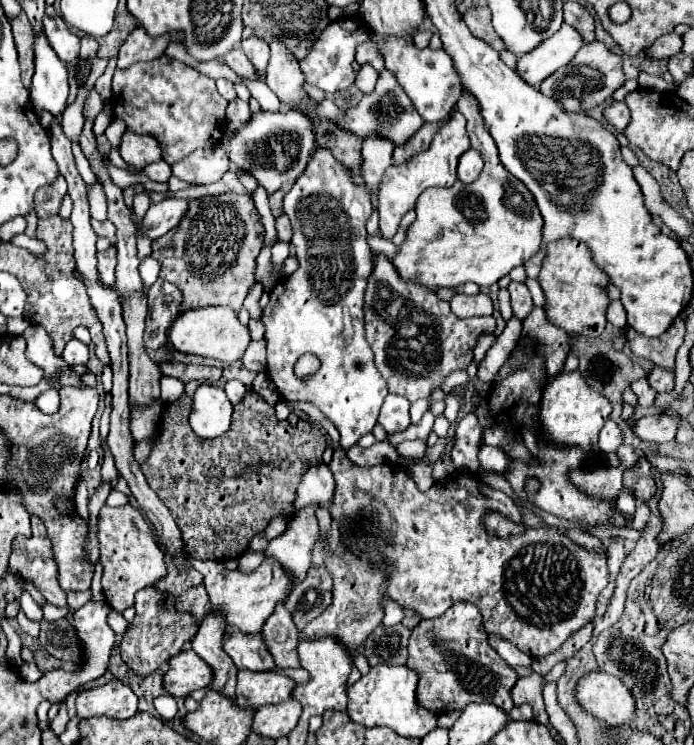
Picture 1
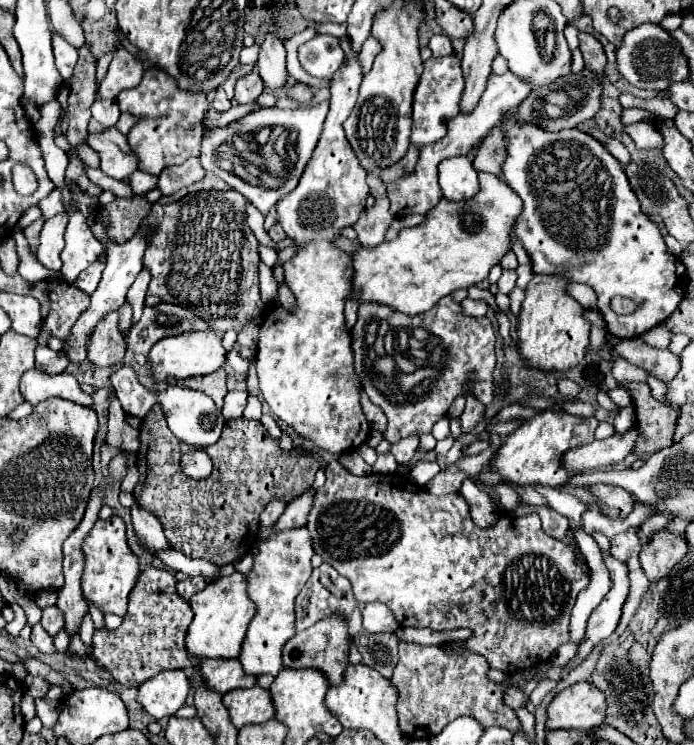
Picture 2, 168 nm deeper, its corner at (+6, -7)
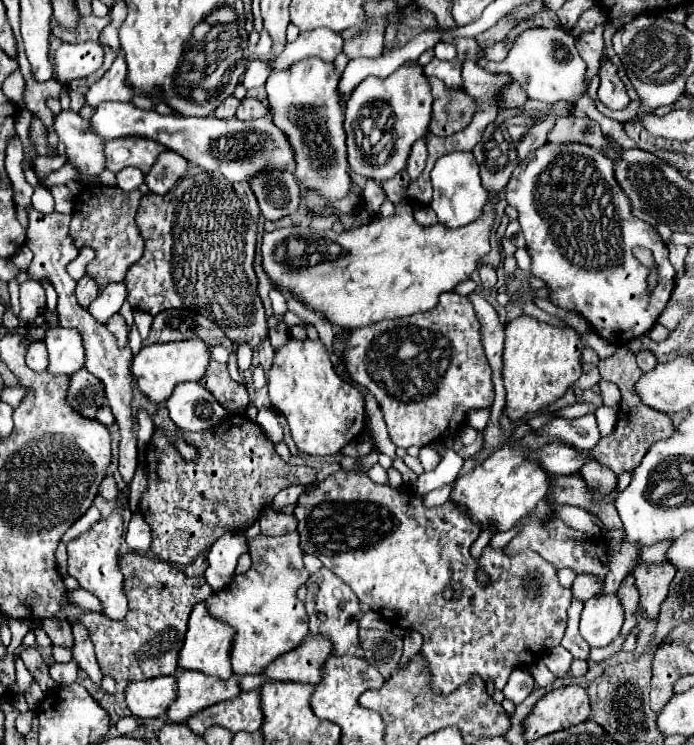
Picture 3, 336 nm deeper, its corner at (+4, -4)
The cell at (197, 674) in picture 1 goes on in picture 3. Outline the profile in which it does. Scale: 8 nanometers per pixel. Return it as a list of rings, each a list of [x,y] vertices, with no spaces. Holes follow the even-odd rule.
[[[162,675],[150,681],[130,683],[126,687],[126,705],[138,719],[164,717],[178,697],[178,679]]]

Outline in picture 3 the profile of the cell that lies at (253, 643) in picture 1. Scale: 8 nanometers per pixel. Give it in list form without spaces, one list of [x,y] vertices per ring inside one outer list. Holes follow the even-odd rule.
[[[182,671],[178,677],[178,699],[170,707],[168,721],[186,723],[194,711],[216,705],[226,699],[234,699],[240,693],[238,675],[230,679],[216,679],[202,671]]]

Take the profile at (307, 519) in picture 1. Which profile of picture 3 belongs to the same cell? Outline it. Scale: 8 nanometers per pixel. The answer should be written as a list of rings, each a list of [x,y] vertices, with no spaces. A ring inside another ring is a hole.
[[[288,533],[282,537],[268,537],[268,535],[256,535],[252,539],[248,539],[248,553],[252,557],[252,567],[242,573],[236,575],[230,585],[218,593],[212,593],[206,603],[208,603],[208,611],[210,615],[230,623],[236,629],[234,635],[234,643],[232,643],[232,669],[236,675],[252,675],[252,673],[262,673],[276,657],[288,653],[290,649],[298,647],[308,635],[308,615],[304,609],[304,603],[296,597],[298,589],[304,587],[304,583],[308,581],[310,573],[306,571],[304,563],[302,563],[302,549],[300,549],[300,535]]]

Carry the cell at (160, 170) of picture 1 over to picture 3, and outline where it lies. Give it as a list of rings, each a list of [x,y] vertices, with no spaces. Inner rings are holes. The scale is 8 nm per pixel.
[[[126,167],[120,173],[116,173],[118,179],[118,187],[122,187],[122,191],[134,191],[144,183],[144,173],[138,171],[136,167]]]

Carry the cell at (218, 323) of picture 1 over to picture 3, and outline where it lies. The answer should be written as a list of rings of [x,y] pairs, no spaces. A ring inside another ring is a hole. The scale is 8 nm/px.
[[[188,339],[142,347],[140,353],[134,355],[132,359],[132,373],[144,395],[148,395],[154,403],[164,403],[178,383],[202,379],[208,365],[210,365],[210,345],[202,339]]]

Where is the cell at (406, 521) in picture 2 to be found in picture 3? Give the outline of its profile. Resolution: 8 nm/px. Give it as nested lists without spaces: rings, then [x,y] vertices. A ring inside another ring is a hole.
[[[336,471],[314,493],[298,499],[294,515],[298,517],[300,547],[304,553],[316,555],[324,567],[332,569],[352,587],[362,603],[370,605],[392,625],[422,633],[422,655],[430,663],[434,689],[440,693],[452,693],[458,685],[470,681],[474,673],[484,681],[490,677],[496,689],[502,689],[516,667],[532,665],[562,641],[572,591],[558,583],[558,569],[536,551],[530,551],[530,555],[528,551],[508,555],[504,549],[488,545],[478,559],[472,557],[470,547],[480,535],[480,525],[470,519],[466,507],[454,501],[446,501],[440,507],[426,507],[422,495],[410,495],[406,503],[406,489],[374,483],[368,475]],[[478,571],[488,575],[486,585],[480,585],[476,579]]]

